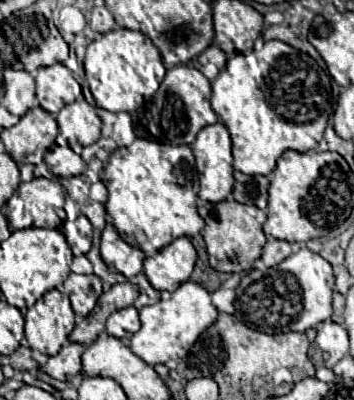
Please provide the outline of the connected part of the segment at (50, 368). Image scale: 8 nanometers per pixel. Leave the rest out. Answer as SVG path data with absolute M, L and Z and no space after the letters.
M65 344L59 354L51 356L47 366L43 366L43 372L47 372L51 378L57 380L73 380L77 374L81 374L81 356L85 352L83 344Z

